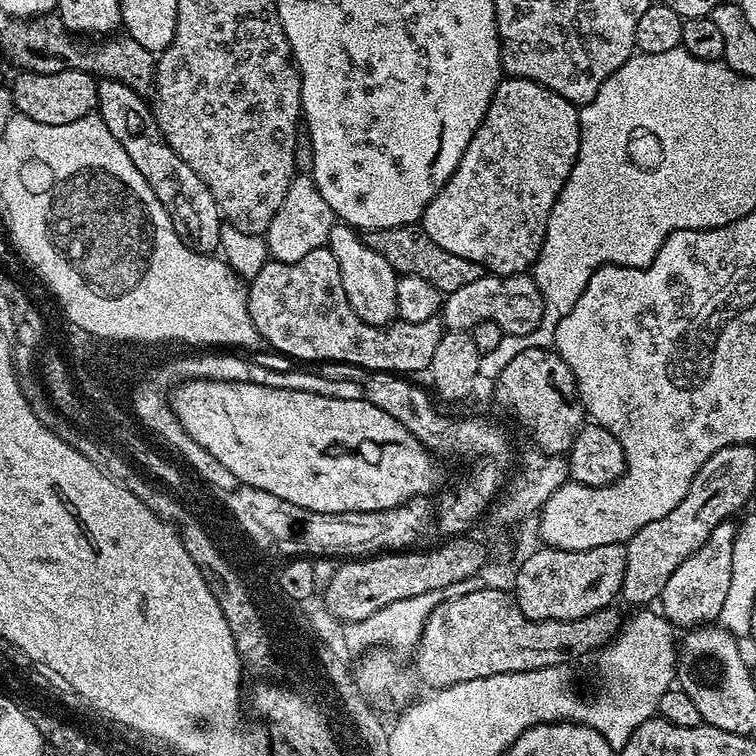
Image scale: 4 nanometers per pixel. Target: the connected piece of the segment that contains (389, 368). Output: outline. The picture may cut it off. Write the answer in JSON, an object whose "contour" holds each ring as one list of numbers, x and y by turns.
{"contour":[[326,246,311,250,310,254,306,254,304,258,296,262,282,262,269,259,266,266,262,266,262,270,258,270,258,274,247,285,248,289,248,309,250,310,250,318,256,327,256,335,261,341,265,340,270,347,276,352,281,352,284,356,293,356,296,360,333,360,336,364,353,364,356,368,365,368,365,373,374,372,391,372,397,374,412,374,410,372,427,373,432,367,432,359,434,358,434,350,438,350,438,342,444,337,446,331,443,319,440,316,434,318,426,318,426,322,414,322,406,324,403,322,393,322,382,328,375,328,366,322,362,322,362,318,358,318,358,314,354,314,354,310,350,306,350,302,346,298,346,290,342,286,342,274,338,266,338,258,334,258,334,254]]}

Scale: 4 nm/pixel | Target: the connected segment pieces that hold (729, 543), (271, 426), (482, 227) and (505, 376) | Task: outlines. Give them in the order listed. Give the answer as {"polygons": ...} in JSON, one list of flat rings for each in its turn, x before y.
{"polygons":[[[732,520,722,522,710,533,710,538,706,538,706,542,702,542,702,546,698,546,698,550,694,550,694,554,690,554,674,574,670,574,666,586,662,586,658,608,672,626,691,630,718,621,726,594,730,591,736,530,737,525]],[[190,380,176,386,171,392,171,408,177,416,178,422,185,428,186,434,204,447,210,454,230,470,235,477,243,477,248,484,258,485,258,490,269,494,276,494,286,502,294,502,294,506,302,506,306,510,314,510,318,514,342,514,343,512,377,512,390,510,399,504,406,504,415,496,427,497,435,493,436,464,433,453,424,447,424,444,410,434,410,430,398,421,380,410,365,398,330,398,322,394,310,394,302,390,278,390,261,384,251,384,242,381]],[[517,76,501,79,474,138,470,138,470,146,466,146,466,154,462,154,462,162,458,162,452,177,444,183,444,189,426,206,422,217,424,232,442,250,478,262,481,269,493,276,527,273,542,250,550,210,574,166,579,145,577,105,533,80]],[[552,348,522,350,494,381,496,400,532,435,537,449,551,456,567,453,586,423,584,404,576,388,576,375]]]}

